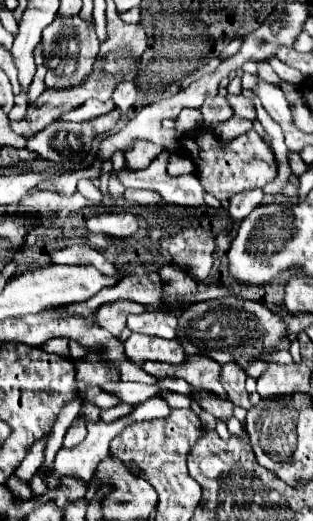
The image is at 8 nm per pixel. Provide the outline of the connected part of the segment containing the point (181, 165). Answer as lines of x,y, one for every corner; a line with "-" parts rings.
172,153
170,157
170,163
168,163
168,175
172,177
178,177
178,175
192,175
196,169
194,161
188,159
184,153

